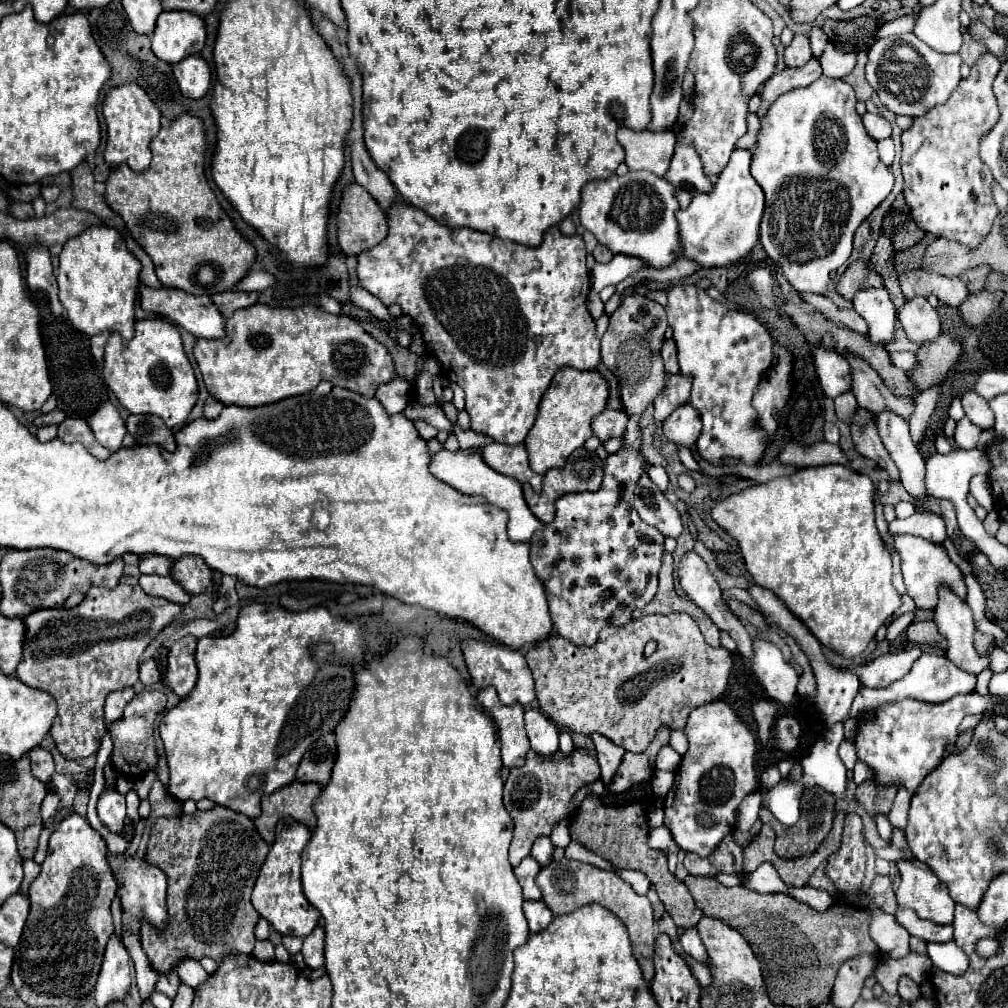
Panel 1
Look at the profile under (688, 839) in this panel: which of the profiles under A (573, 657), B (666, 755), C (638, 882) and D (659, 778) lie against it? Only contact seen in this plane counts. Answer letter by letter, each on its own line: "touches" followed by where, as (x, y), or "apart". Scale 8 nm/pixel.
A: touches (696, 708)
B: touches (679, 765)
C: apart
D: touches (672, 785)

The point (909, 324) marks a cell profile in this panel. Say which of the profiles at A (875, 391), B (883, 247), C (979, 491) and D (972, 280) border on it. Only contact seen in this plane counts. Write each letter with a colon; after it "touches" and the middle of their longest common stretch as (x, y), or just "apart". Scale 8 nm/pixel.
A: apart
B: touches (900, 307)
C: apart
D: apart

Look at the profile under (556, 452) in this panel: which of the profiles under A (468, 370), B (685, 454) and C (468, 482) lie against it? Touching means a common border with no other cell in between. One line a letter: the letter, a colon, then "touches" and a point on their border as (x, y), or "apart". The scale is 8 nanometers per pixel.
A: touches (547, 388)
B: apart
C: apart

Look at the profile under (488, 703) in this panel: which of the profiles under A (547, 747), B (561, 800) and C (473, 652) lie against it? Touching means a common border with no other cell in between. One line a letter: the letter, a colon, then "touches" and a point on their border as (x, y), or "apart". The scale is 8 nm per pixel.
A: touches (525, 729)
B: touches (524, 761)
C: touches (499, 697)

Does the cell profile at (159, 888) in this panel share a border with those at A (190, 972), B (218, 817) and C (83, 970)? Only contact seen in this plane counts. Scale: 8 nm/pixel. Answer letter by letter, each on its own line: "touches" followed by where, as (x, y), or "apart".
A: apart
B: touches (165, 898)
C: touches (114, 874)

